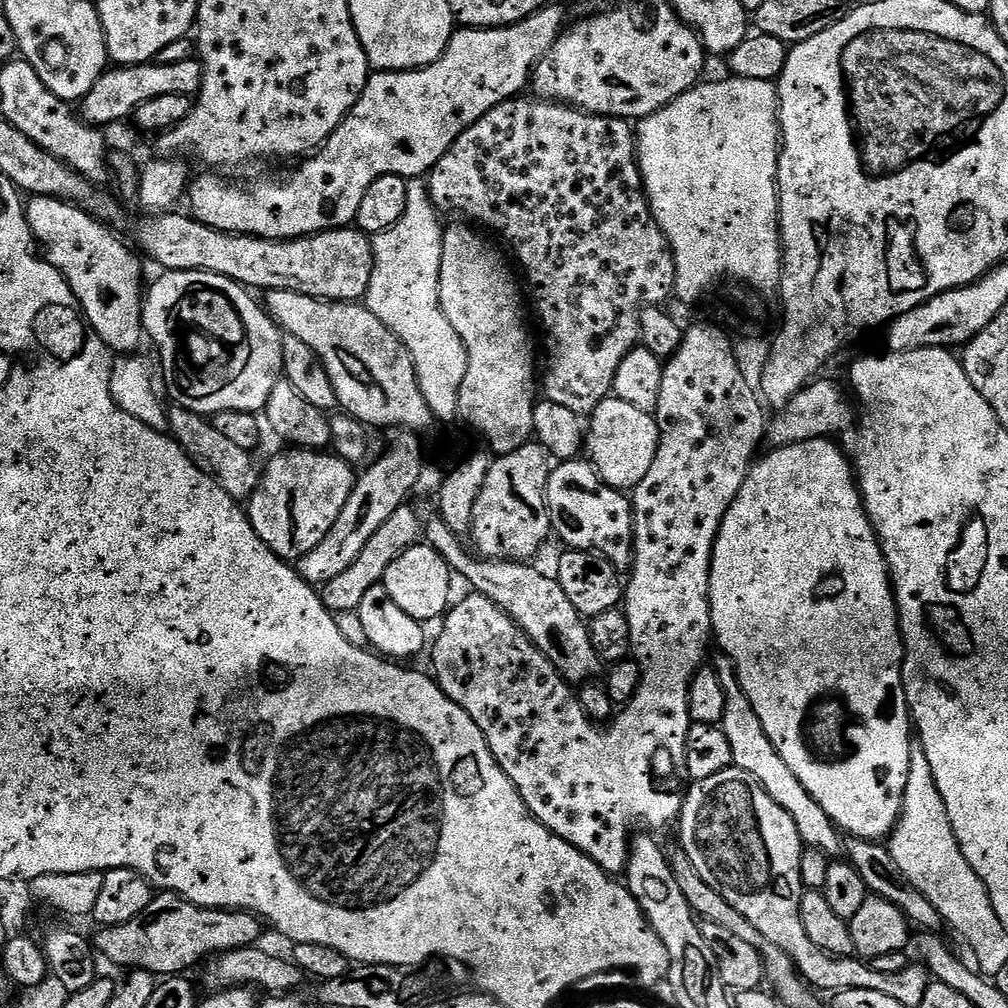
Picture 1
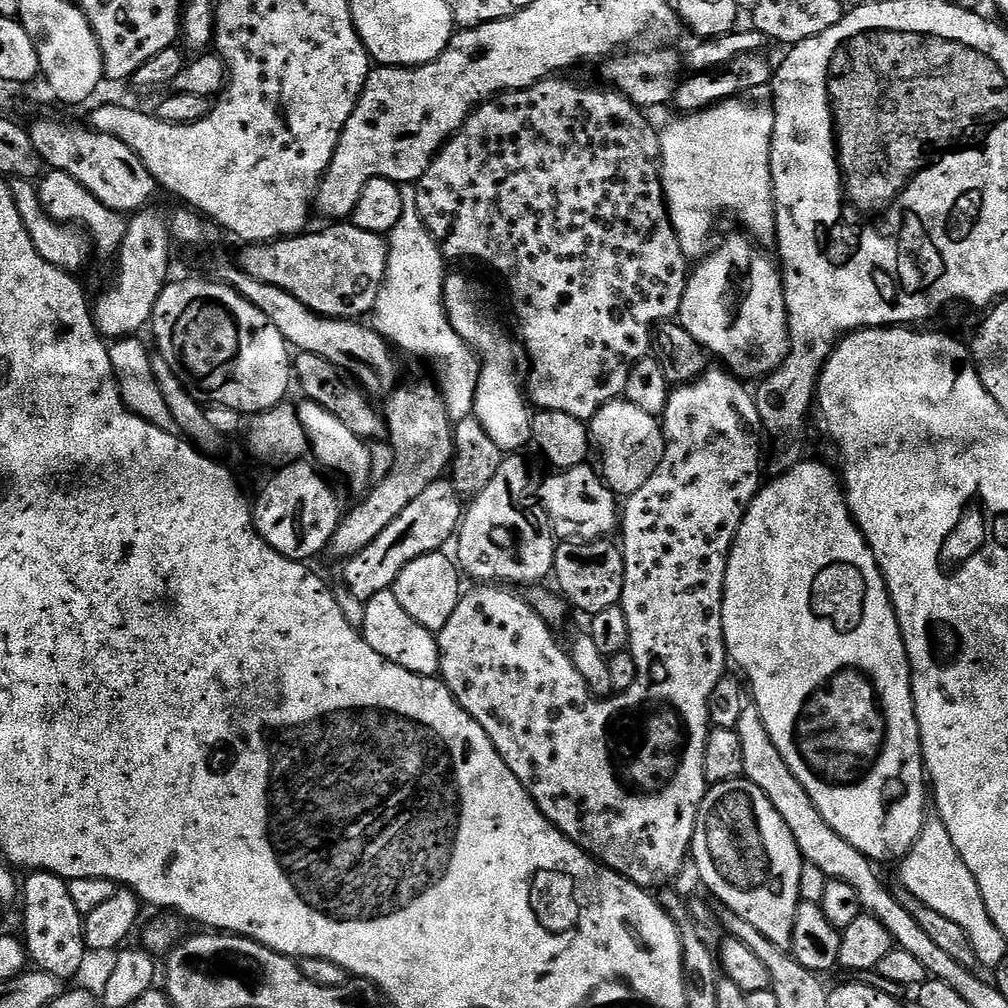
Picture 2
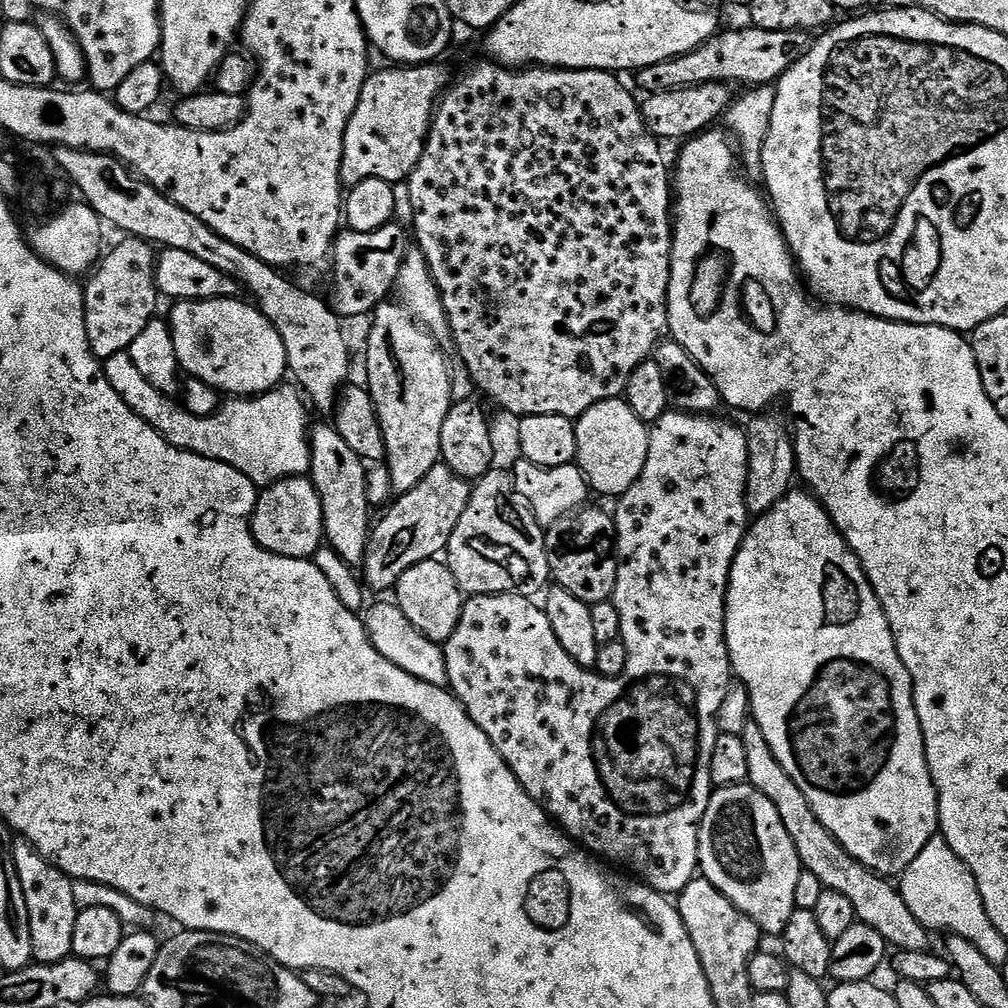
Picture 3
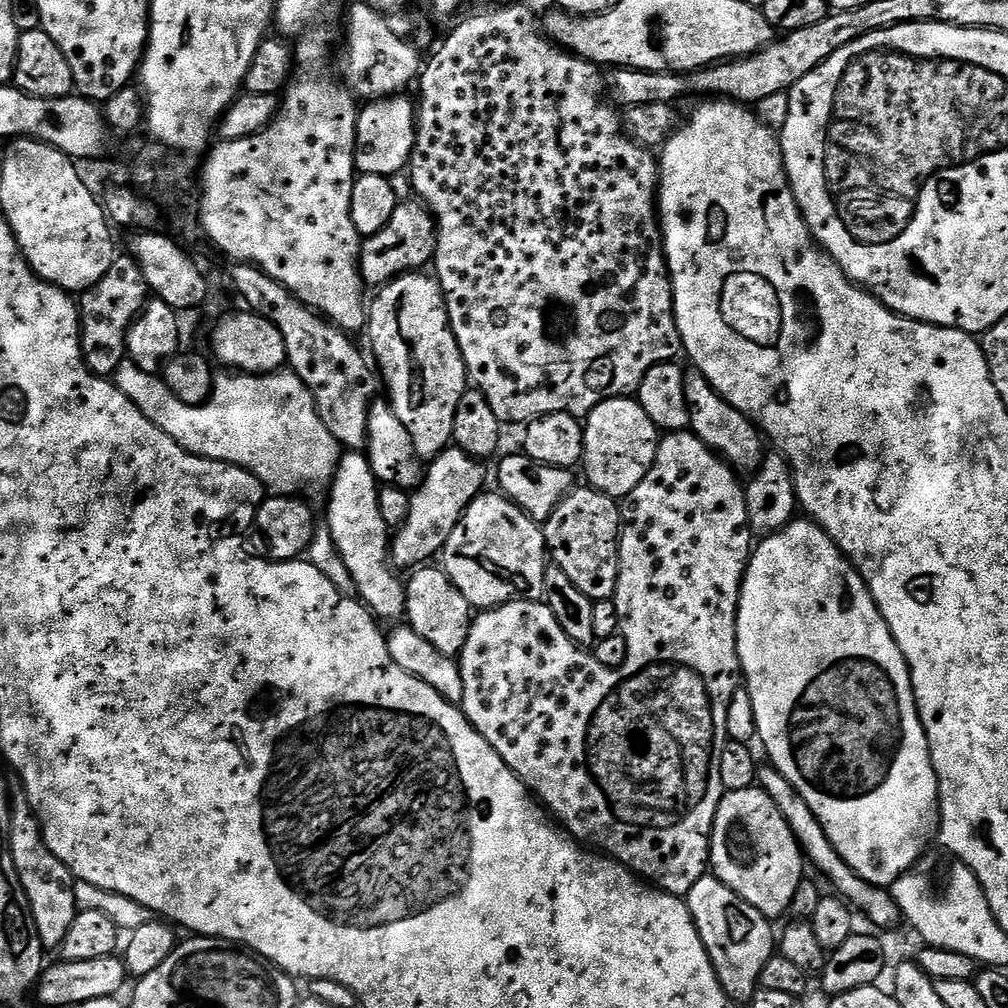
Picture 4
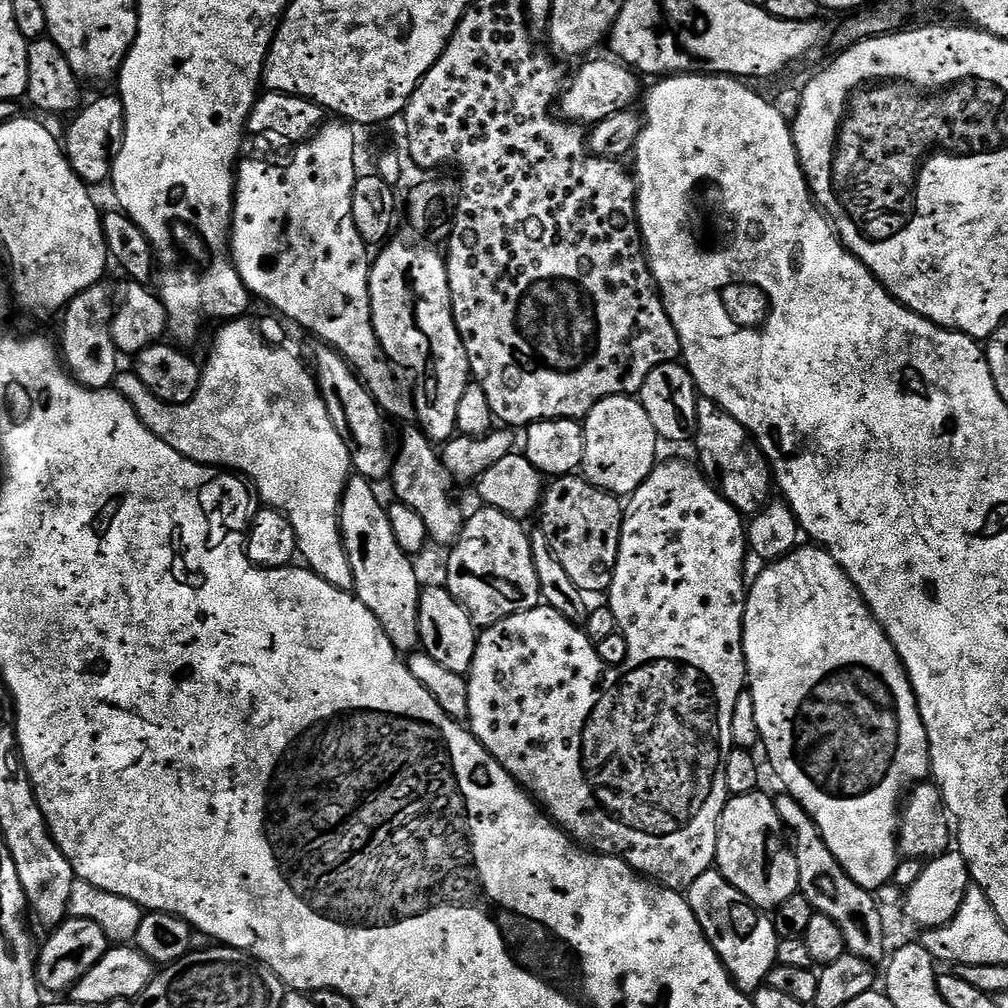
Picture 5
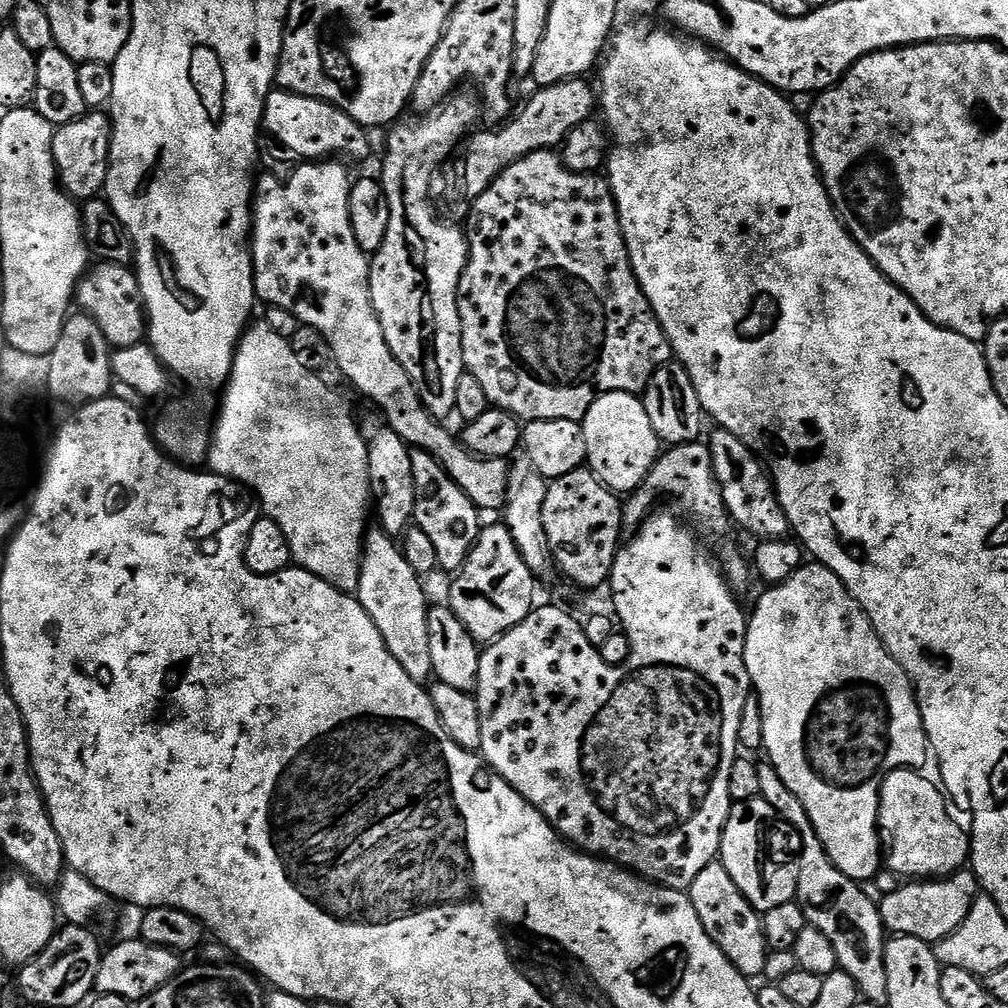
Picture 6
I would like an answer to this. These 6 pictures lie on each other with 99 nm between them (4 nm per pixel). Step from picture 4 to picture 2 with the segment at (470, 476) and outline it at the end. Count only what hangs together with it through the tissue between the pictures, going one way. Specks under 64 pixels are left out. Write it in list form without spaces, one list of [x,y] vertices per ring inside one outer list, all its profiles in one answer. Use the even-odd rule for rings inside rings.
[[[441,478],[426,486],[426,490],[422,490],[422,494],[418,494],[418,498],[414,498],[414,502],[410,502],[410,506],[406,506],[406,510],[402,510],[402,514],[398,514],[398,518],[394,518],[394,522],[390,522],[390,526],[386,526],[386,530],[382,530],[382,534],[378,534],[378,538],[374,538],[370,546],[366,546],[366,550],[362,550],[356,556],[347,557],[345,564],[348,565],[344,568],[343,587],[350,594],[354,594],[354,598],[362,601],[374,598],[374,594],[379,592],[389,591],[395,584],[398,574],[402,574],[402,570],[410,562],[414,562],[414,558],[441,551],[445,547],[443,544],[448,539],[448,543],[453,539],[462,519],[460,503],[462,503],[460,494],[447,479]]]

